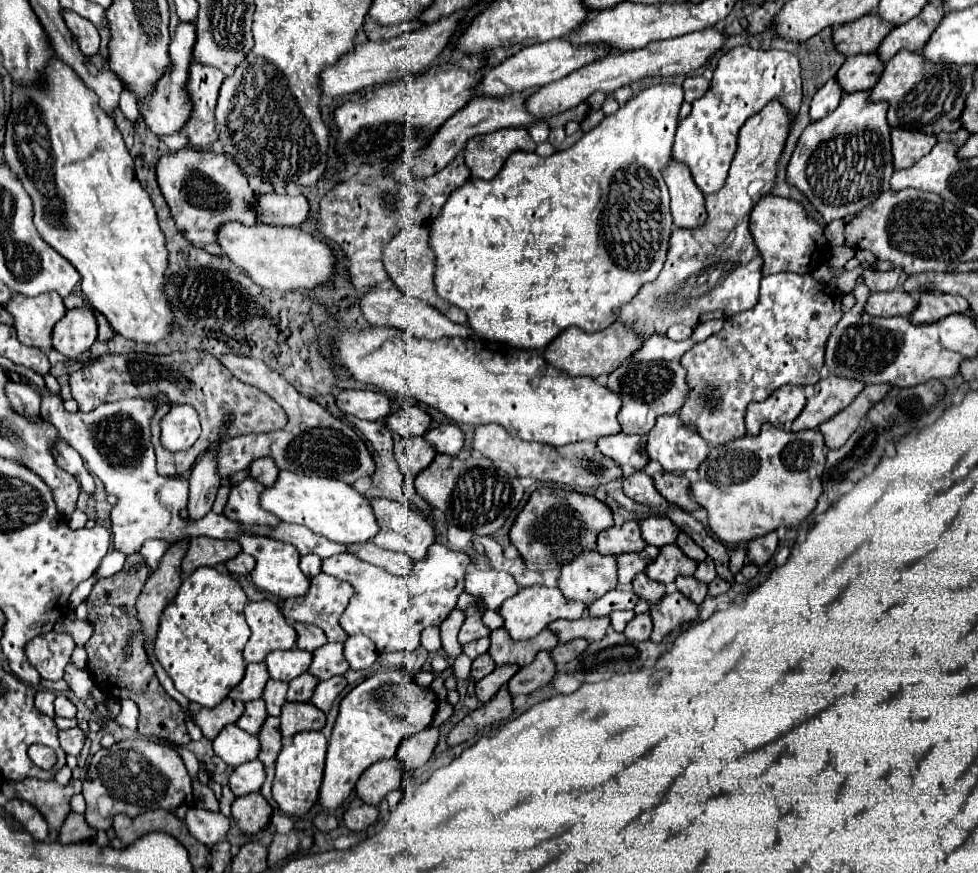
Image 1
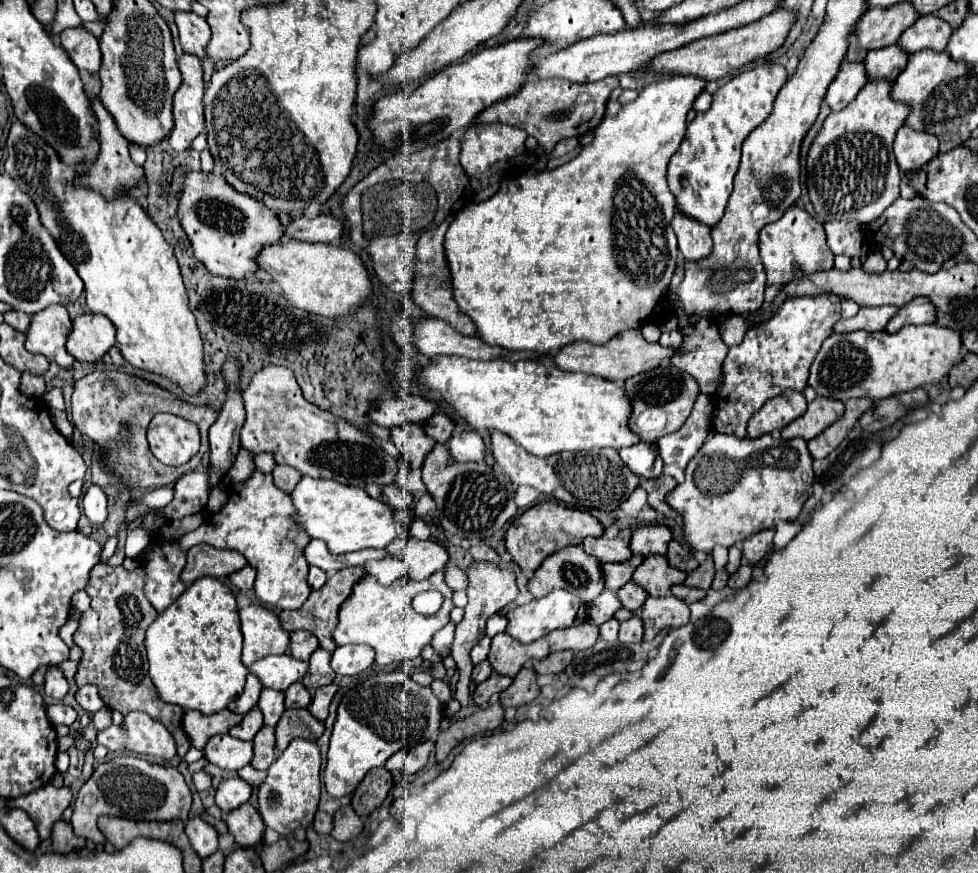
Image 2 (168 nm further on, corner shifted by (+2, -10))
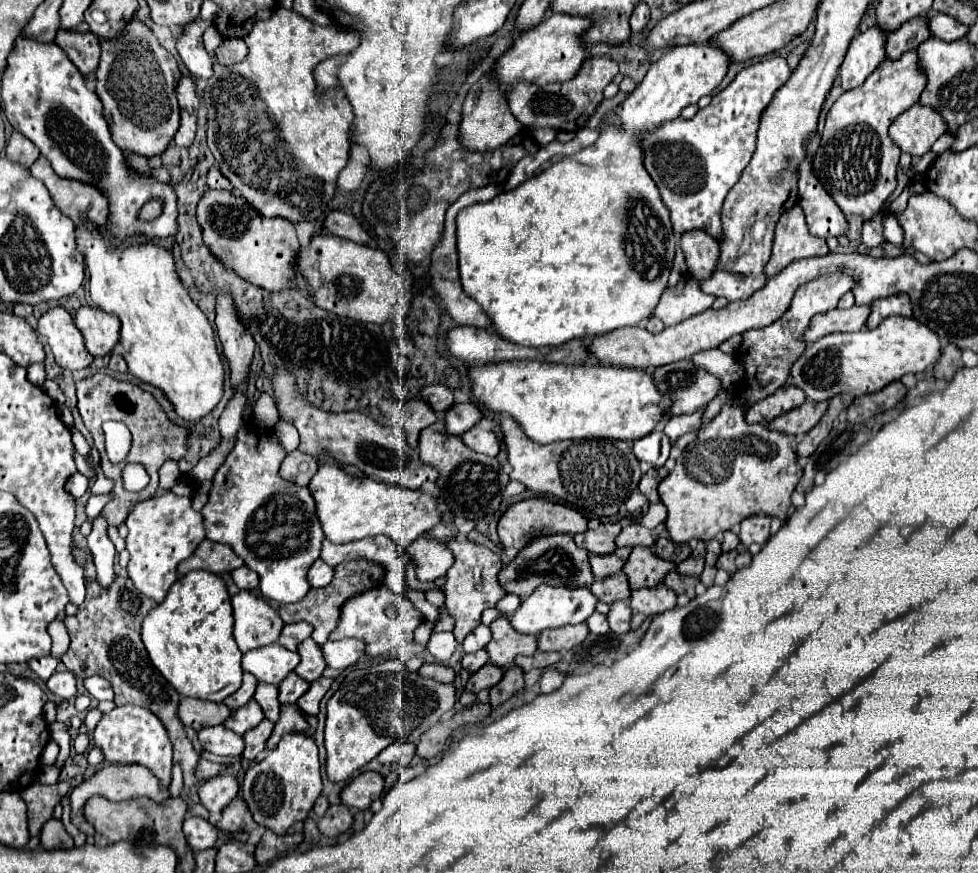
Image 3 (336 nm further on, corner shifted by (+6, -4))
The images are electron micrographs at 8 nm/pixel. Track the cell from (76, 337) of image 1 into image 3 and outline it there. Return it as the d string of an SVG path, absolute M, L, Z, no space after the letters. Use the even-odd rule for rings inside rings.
M79 308L75 314L75 324L83 332L85 346L93 356L109 354L119 342L119 318L103 312L101 308Z

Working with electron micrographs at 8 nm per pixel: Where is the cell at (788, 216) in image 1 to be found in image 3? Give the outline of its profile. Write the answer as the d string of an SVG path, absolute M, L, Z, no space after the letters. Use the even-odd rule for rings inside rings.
M793 206L791 210L785 210L779 218L779 226L775 228L773 238L773 252L765 266L765 274L767 278L773 278L795 260L825 254L829 254L825 238L811 236L801 206Z

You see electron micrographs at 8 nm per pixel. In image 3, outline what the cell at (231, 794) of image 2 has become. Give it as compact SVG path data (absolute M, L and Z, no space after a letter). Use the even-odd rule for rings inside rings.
M215 776L199 784L197 794L199 794L201 804L211 814L217 814L235 798L237 790L239 790L239 784L233 776Z

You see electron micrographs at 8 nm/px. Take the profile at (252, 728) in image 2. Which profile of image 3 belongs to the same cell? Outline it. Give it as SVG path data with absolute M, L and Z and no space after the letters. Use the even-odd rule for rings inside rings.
M251 700L247 706L235 710L235 712L227 718L227 722L225 722L223 726L229 728L229 730L233 730L233 732L237 732L237 734L245 734L247 730L255 728L263 718L265 718L265 716L263 716L261 706L259 706L255 700Z

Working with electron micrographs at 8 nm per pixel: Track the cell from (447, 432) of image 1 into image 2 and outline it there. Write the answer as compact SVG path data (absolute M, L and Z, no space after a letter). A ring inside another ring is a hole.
M475 430L455 432L449 438L447 448L451 458L459 462L477 462L477 460L483 460L483 454L485 454L483 438Z

